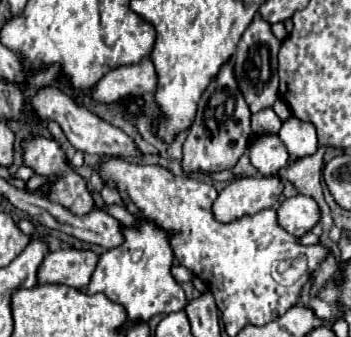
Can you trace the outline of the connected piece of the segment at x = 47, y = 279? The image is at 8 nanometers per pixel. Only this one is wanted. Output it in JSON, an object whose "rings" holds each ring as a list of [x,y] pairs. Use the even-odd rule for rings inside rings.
{"rings":[[[61,249],[49,253],[37,269],[39,285],[69,285],[75,289],[87,287],[91,273],[95,271],[97,255],[93,251]]]}

